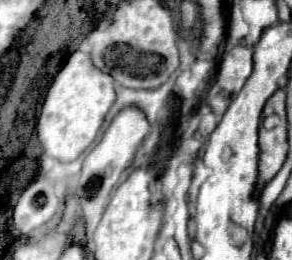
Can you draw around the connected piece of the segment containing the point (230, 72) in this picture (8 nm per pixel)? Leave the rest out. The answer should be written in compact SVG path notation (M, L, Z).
M237 45L223 53L217 69L217 85L225 95L235 95L245 85L253 71L253 49L247 45Z

